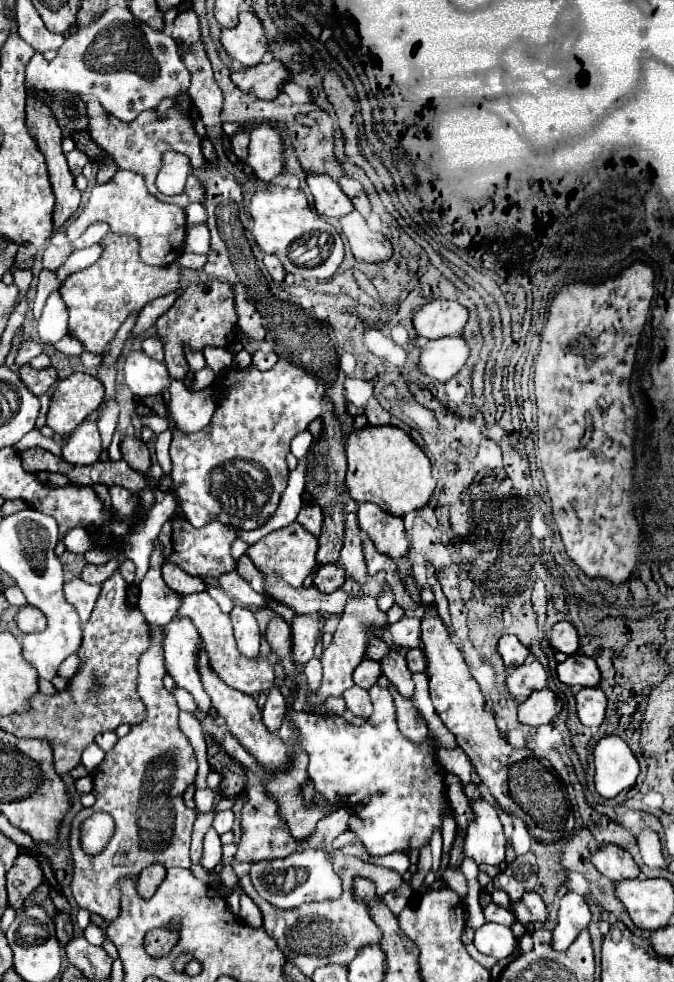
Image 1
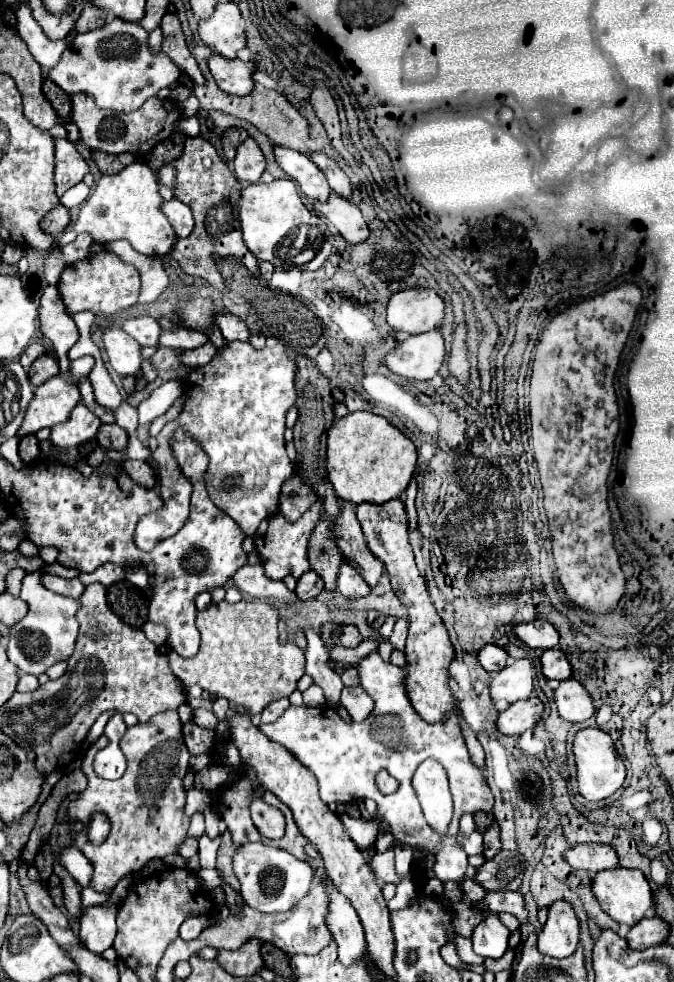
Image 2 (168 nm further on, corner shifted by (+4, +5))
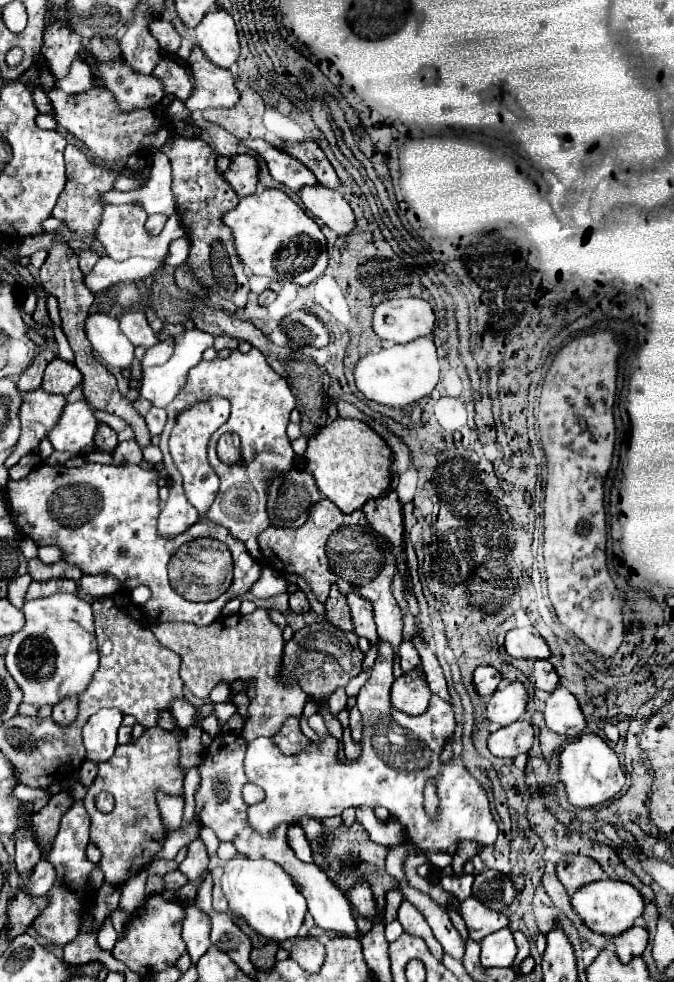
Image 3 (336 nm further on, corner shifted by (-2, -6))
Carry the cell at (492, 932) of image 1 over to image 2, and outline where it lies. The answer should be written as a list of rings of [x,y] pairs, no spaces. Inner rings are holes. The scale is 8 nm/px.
[[[488,915],[474,929],[474,935],[472,935],[474,951],[482,957],[498,959],[508,949],[508,937],[510,937],[510,931],[502,925],[498,915]]]

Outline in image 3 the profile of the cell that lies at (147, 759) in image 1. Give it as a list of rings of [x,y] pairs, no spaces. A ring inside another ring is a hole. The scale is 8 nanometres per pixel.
[[[146,728],[138,740],[124,746],[116,746],[110,760],[98,764],[98,776],[84,796],[84,808],[90,814],[90,842],[102,852],[96,864],[104,872],[104,882],[120,886],[132,876],[136,876],[148,862],[158,860],[168,828],[158,810],[158,792],[180,796],[184,792],[184,772],[180,768],[180,746],[172,732],[164,728]],[[100,792],[110,792],[114,796],[114,810],[102,814],[94,806],[94,798]]]

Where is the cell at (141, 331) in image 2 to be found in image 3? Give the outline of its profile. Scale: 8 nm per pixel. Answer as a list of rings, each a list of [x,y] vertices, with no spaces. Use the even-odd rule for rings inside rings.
[[[128,312],[120,318],[120,328],[122,332],[130,338],[130,342],[134,346],[144,346],[144,348],[152,348],[154,344],[158,344],[158,334],[150,328],[146,316],[142,312]]]

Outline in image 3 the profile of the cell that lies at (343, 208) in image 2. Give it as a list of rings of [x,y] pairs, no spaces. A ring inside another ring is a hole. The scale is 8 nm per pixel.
[[[306,186],[300,190],[300,198],[306,210],[318,220],[322,220],[338,236],[350,236],[352,230],[356,228],[354,210],[338,190]]]

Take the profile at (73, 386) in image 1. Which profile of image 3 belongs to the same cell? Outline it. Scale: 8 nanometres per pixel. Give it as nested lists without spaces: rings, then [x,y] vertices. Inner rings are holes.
[[[42,390],[24,394],[22,412],[20,412],[22,432],[20,432],[14,452],[4,462],[6,468],[14,466],[22,456],[38,450],[38,444],[58,424],[64,406],[66,406],[66,398],[62,394],[48,394]]]

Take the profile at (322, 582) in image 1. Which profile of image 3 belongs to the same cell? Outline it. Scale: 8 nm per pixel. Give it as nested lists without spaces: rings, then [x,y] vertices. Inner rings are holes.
[[[302,590],[294,592],[294,596],[290,594],[290,608],[296,612],[296,614],[306,614],[310,612],[310,602],[306,598],[306,594]]]

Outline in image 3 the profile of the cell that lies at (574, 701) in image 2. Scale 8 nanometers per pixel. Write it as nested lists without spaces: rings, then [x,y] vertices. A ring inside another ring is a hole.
[[[562,686],[556,688],[552,696],[546,700],[544,720],[552,732],[564,734],[568,738],[580,736],[586,728],[586,718],[578,698]]]

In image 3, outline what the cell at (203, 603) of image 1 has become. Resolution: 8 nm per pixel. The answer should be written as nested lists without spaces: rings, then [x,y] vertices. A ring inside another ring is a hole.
[[[256,608],[250,616],[222,616],[208,626],[170,622],[154,624],[150,630],[162,646],[174,650],[182,658],[180,678],[194,696],[206,700],[216,682],[230,684],[240,678],[246,684],[254,684],[256,696],[248,704],[248,720],[242,728],[242,736],[246,740],[254,740],[258,736],[272,738],[274,732],[278,732],[278,728],[282,726],[282,720],[286,720],[286,716],[302,714],[308,696],[300,688],[298,680],[286,682],[286,678],[282,676],[286,642],[282,638],[282,628],[272,622],[268,610]]]

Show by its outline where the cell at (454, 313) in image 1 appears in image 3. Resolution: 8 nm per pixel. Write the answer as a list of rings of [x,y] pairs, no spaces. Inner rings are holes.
[[[396,298],[376,306],[372,328],[394,344],[406,344],[434,332],[436,314],[424,298]]]

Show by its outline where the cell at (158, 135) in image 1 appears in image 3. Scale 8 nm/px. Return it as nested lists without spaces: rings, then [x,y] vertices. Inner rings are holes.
[[[60,88],[48,92],[50,104],[54,108],[54,118],[70,134],[84,142],[84,146],[104,162],[126,160],[138,152],[158,152],[170,138],[168,128],[152,110],[138,110],[122,114],[114,104],[114,96],[106,88],[90,88],[84,94],[66,94]]]

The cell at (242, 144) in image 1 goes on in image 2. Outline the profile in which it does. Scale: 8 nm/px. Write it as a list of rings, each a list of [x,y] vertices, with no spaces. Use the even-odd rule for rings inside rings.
[[[230,129],[230,131],[226,131],[226,133],[222,135],[222,151],[224,151],[224,157],[226,157],[228,161],[234,159],[236,147],[238,147],[246,137],[248,137],[248,133],[242,131],[242,129]]]

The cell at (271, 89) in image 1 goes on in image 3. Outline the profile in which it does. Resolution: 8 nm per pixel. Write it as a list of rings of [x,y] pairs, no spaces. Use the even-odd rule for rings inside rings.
[[[194,46],[188,64],[192,68],[192,76],[198,80],[198,88],[186,100],[186,108],[190,112],[202,112],[206,108],[214,108],[216,104],[226,104],[224,108],[230,108],[240,100],[232,72],[212,64],[198,46]]]

